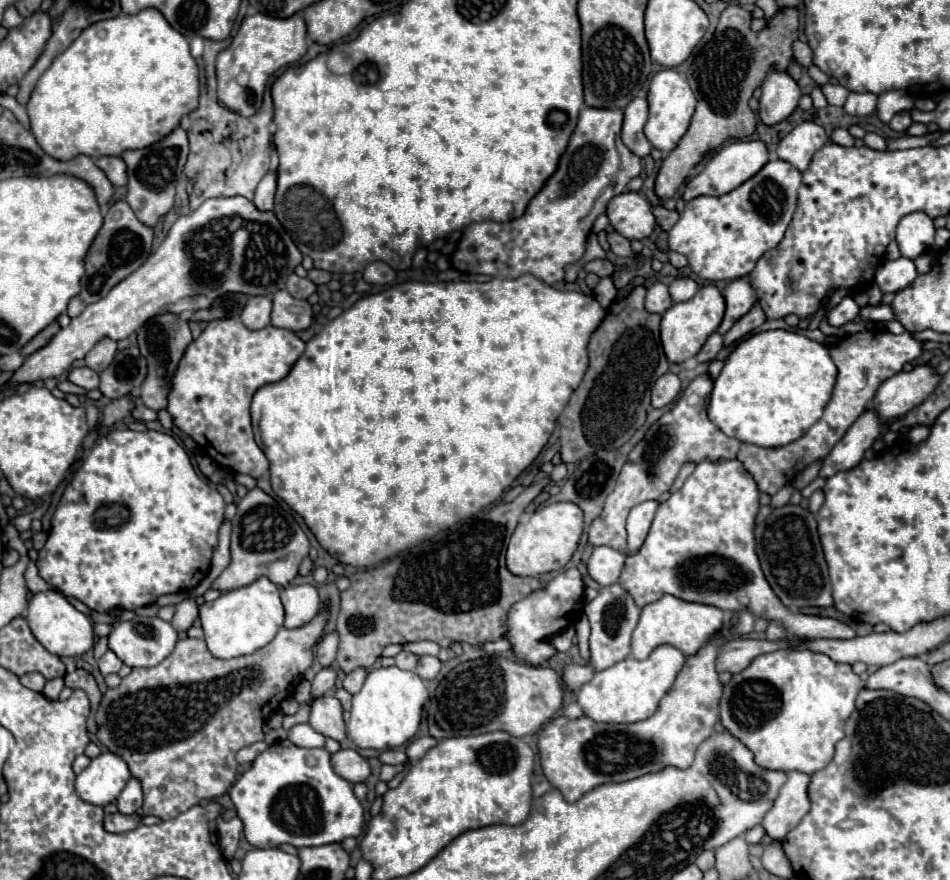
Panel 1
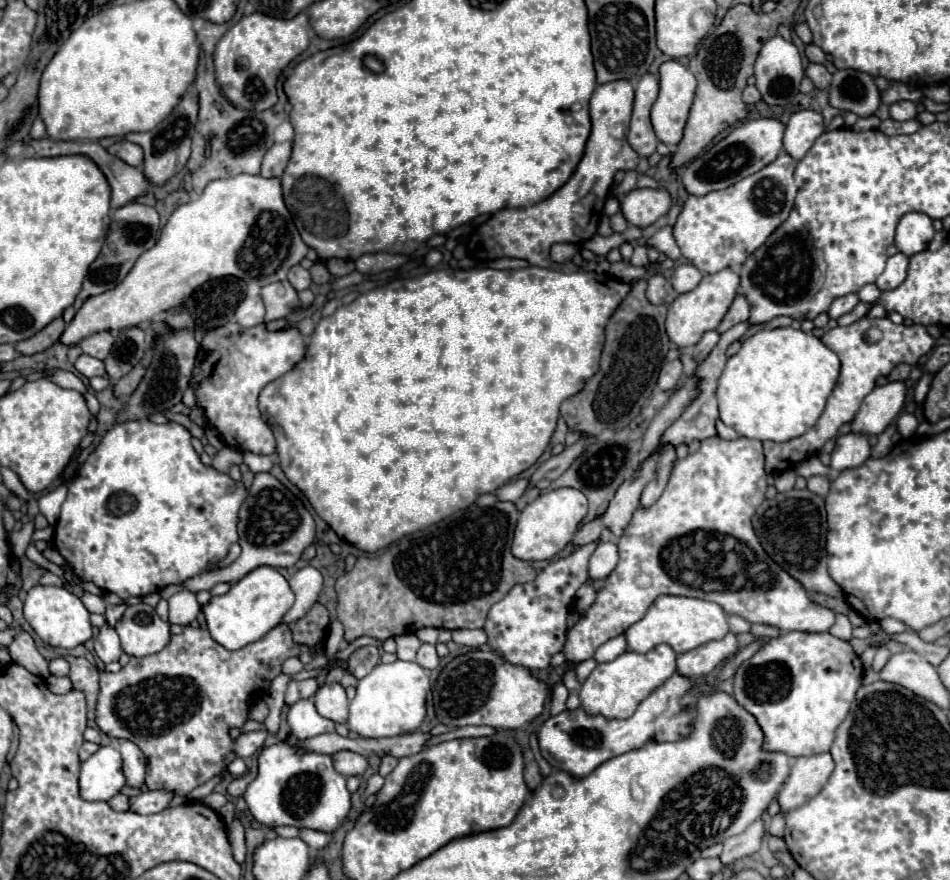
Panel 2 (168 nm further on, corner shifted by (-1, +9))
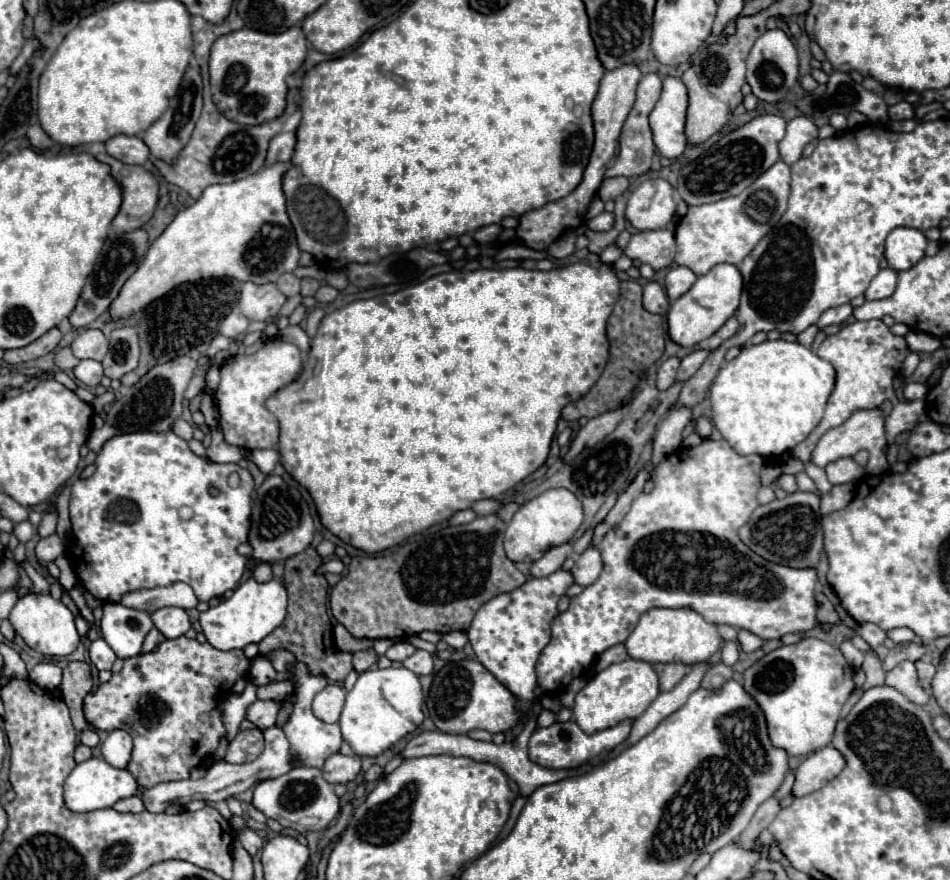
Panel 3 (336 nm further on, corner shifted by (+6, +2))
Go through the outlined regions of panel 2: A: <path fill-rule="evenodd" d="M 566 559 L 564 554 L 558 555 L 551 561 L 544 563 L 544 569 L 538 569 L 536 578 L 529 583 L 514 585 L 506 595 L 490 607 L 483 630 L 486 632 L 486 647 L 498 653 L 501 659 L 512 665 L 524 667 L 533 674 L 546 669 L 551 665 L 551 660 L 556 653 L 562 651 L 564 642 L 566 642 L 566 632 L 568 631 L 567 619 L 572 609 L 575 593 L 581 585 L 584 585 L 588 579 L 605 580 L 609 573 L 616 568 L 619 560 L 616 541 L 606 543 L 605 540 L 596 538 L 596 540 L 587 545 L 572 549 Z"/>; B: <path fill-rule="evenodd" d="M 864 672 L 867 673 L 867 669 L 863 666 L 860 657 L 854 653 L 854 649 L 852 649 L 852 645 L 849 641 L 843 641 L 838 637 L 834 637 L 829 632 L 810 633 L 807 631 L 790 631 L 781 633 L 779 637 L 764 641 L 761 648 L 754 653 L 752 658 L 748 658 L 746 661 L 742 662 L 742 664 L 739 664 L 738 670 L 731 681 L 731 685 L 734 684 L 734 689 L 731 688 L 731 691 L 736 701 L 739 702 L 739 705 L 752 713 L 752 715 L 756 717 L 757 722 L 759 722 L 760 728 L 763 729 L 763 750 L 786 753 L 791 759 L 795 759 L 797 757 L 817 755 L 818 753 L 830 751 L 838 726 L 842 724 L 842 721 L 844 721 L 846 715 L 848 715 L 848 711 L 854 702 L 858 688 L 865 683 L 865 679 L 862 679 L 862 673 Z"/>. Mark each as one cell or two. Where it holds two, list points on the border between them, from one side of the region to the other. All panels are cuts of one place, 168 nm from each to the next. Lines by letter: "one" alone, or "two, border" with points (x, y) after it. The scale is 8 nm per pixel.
A: two, border (602, 540), (589, 556), (587, 565), (587, 575), (589, 577)
B: one

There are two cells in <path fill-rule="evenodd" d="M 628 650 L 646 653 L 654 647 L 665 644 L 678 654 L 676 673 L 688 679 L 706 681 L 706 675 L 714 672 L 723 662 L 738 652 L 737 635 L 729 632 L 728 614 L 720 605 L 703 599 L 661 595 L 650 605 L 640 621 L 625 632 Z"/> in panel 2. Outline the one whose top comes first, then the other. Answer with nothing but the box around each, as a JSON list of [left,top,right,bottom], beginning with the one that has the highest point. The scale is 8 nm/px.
[[625,595,728,655],[676,632,737,681]]

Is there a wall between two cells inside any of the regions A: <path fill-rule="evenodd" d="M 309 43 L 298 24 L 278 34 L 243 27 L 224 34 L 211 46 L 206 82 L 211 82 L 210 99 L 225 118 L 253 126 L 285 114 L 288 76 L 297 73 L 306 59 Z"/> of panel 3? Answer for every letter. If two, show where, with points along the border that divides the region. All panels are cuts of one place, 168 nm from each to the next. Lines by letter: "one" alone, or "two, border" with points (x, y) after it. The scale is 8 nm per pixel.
A: one

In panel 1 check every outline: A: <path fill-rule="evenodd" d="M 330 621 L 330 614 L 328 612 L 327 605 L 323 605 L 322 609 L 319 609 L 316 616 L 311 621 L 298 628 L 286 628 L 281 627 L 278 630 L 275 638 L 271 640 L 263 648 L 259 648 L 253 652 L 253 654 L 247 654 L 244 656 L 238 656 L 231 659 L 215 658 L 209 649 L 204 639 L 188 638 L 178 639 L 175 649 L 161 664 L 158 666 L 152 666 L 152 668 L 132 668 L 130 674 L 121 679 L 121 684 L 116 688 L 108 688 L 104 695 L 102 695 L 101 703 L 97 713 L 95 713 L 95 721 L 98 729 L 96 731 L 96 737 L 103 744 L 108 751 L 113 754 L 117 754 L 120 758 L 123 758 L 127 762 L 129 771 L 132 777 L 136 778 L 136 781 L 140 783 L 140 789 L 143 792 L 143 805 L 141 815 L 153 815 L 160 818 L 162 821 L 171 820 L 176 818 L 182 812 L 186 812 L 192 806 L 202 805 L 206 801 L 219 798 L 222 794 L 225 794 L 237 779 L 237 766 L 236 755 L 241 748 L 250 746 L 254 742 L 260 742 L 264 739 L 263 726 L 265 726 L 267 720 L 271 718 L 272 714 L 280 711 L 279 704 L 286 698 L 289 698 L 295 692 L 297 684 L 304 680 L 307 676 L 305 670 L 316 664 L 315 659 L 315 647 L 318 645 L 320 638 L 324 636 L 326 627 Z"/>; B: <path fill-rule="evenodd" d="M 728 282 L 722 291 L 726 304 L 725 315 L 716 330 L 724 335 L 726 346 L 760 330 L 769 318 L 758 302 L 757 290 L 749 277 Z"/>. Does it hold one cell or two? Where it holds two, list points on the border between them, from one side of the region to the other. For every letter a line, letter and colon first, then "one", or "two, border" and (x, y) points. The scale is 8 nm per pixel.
A: one
B: two, border (757, 301), (740, 318), (723, 334)

